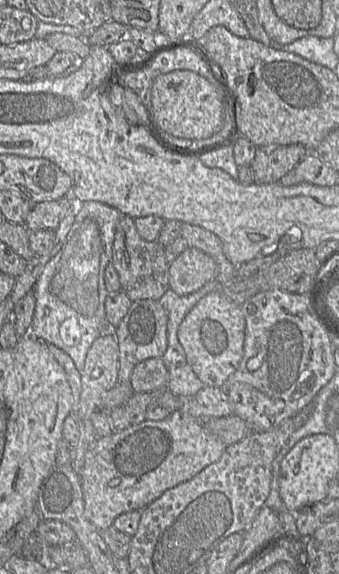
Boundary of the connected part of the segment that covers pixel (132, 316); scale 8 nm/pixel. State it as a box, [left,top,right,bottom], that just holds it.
[115,299,168,385]

